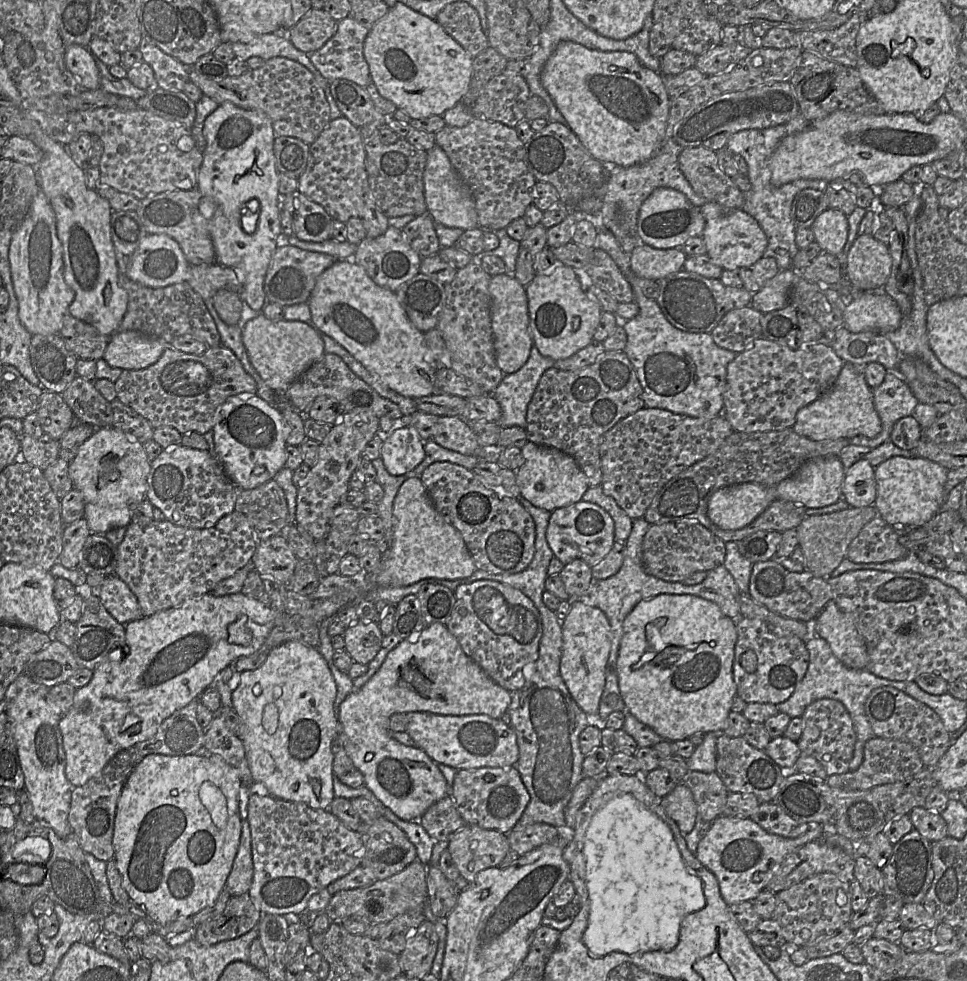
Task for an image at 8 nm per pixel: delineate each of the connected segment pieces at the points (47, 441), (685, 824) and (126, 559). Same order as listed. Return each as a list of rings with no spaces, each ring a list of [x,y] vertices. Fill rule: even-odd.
[[[44,434],[41,437],[23,435],[21,440],[21,460],[44,471],[59,458],[59,440]]]
[[[679,782],[669,794],[660,799],[660,805],[683,834],[693,830],[698,816],[697,804],[687,786]]]
[[[237,511],[223,516],[213,527],[205,529],[175,525],[167,519],[154,520],[147,526],[131,522],[123,541],[117,546],[115,575],[124,581],[137,597],[144,617],[180,605],[186,599],[210,593],[222,580],[247,565],[257,550],[259,540],[248,518]]]

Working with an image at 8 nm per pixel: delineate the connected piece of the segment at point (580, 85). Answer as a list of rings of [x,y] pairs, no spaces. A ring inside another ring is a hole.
[[[562,41],[557,45],[554,53],[546,62],[541,73],[541,81],[543,87],[567,121],[569,128],[576,134],[590,155],[600,162],[614,163],[619,166],[631,166],[650,159],[660,149],[669,117],[670,96],[665,87],[664,76],[645,67],[634,53],[626,51],[599,51],[586,48],[575,42]]]

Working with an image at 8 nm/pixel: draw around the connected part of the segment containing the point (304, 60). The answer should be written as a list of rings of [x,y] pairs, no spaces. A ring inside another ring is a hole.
[[[275,32],[258,36],[250,43],[234,42],[231,43],[235,56],[243,61],[250,57],[258,56],[264,60],[274,57],[284,57],[294,60],[307,69],[316,78],[318,84],[324,90],[327,102],[330,107],[331,119],[339,118],[342,115],[330,90],[330,81],[324,78],[316,67],[312,64],[309,55],[298,50],[288,39],[288,33]]]

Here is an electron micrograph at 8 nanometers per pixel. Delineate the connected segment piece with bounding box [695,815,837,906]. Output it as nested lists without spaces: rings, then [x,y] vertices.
[[[721,815],[712,821],[709,831],[701,837],[695,855],[715,875],[723,900],[731,906],[744,901],[753,902],[791,853],[828,834],[837,833],[830,826],[811,823],[805,834],[787,838],[767,832],[750,818]]]

